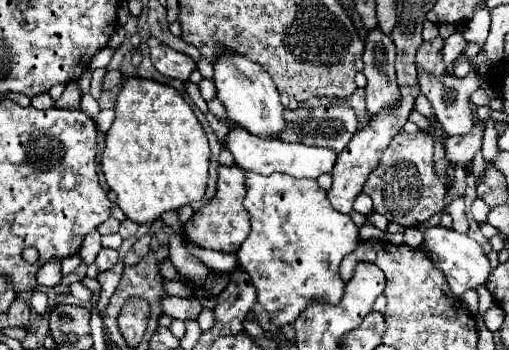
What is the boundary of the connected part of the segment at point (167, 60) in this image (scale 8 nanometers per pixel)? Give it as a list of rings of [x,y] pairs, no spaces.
[[[149,38],[149,50],[151,50],[151,60],[153,60],[153,66],[163,74],[163,76],[169,76],[169,78],[175,78],[175,80],[181,80],[181,82],[187,82],[191,72],[197,68],[197,64],[193,62],[193,58],[189,58],[187,54],[181,54],[169,46],[165,46],[163,42],[159,42],[157,38]]]

